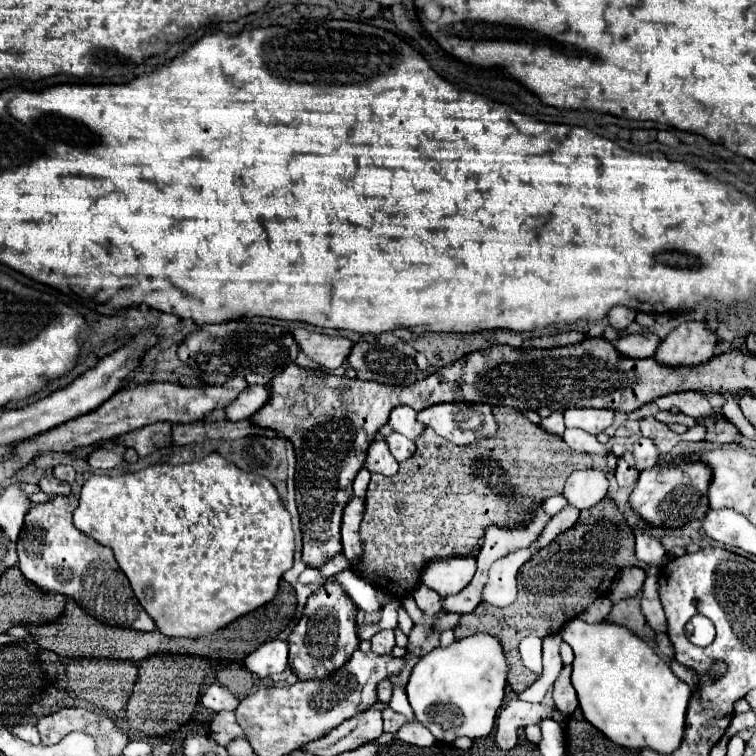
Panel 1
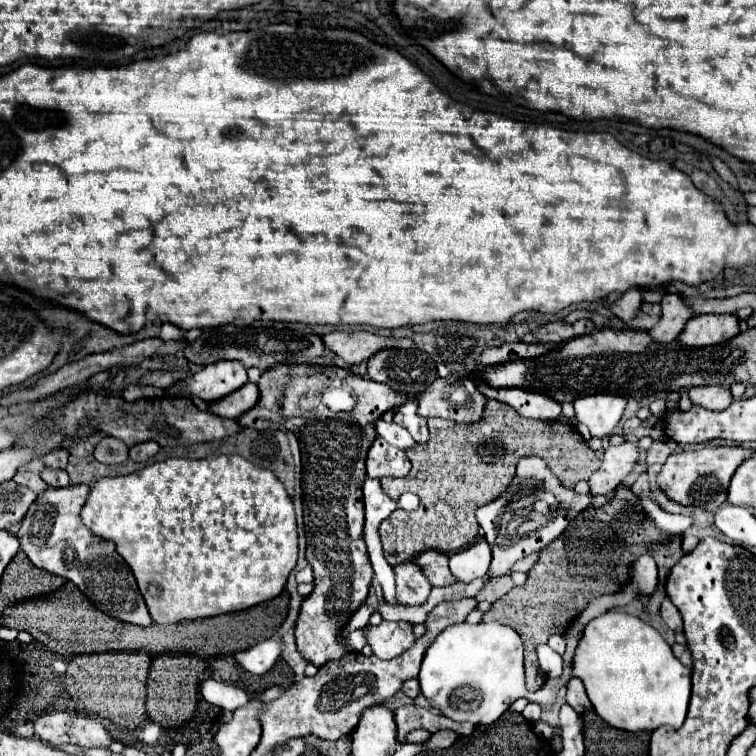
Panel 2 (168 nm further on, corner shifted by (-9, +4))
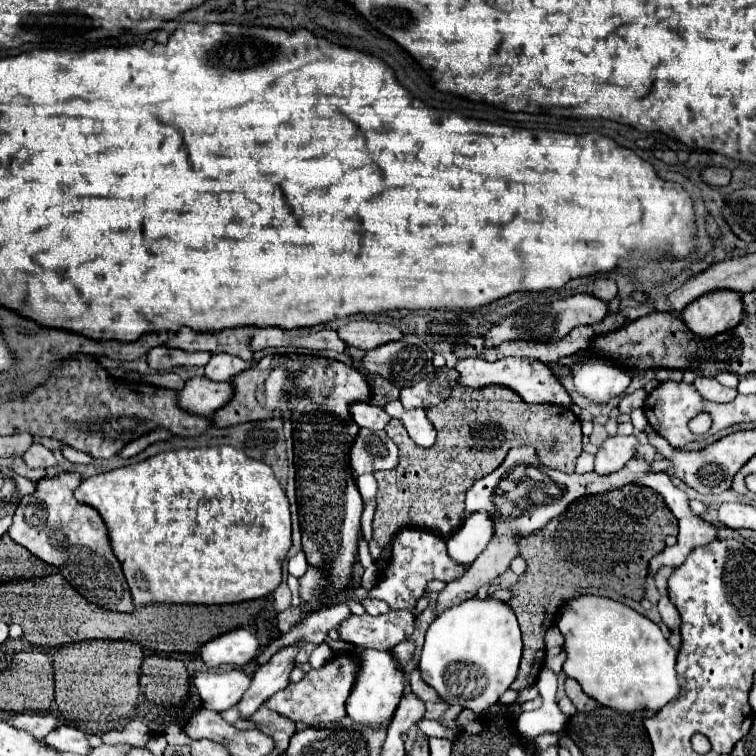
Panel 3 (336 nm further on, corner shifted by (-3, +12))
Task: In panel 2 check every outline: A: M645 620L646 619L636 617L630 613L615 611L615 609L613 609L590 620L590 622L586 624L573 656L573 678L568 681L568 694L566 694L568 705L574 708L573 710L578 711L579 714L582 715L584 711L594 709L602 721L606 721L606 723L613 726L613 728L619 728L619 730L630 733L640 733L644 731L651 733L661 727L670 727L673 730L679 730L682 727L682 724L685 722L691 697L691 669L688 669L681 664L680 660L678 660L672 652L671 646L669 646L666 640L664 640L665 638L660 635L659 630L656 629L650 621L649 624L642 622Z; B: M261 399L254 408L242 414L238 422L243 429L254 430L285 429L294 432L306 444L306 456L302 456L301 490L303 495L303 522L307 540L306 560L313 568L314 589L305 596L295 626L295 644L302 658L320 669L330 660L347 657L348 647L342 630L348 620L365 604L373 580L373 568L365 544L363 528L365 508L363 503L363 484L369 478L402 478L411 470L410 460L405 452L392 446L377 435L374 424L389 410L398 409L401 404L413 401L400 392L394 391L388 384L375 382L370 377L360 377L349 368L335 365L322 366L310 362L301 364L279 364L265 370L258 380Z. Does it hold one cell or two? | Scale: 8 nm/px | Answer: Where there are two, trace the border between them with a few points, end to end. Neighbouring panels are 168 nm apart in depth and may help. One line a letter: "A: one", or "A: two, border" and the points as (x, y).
A: two, border (573, 677), (576, 676), (583, 684), (592, 708)
B: two, border (377, 435), (369, 446), (365, 457), (365, 472), (367, 476)

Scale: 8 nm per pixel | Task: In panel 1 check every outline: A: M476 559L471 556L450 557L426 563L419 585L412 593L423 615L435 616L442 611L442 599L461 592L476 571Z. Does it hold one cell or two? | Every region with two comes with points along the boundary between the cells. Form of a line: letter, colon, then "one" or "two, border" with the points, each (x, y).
A: two, border (419, 581), (422, 581), (442, 598)

